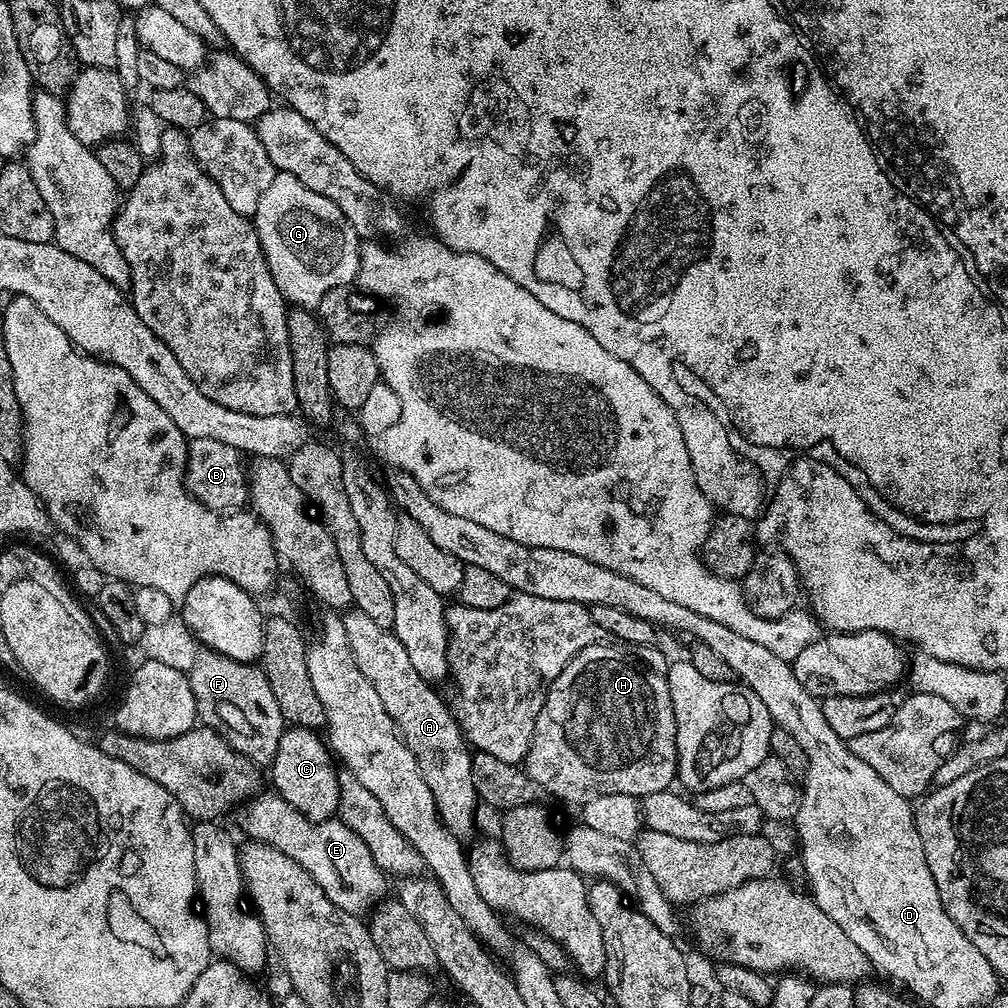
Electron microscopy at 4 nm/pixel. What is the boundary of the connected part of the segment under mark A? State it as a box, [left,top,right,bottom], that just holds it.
[342,606,478,838]

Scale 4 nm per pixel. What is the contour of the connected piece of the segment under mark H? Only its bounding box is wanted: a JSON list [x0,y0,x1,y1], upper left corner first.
[523,644,677,806]

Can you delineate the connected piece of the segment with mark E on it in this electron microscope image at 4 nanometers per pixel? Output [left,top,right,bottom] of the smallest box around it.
[239,795,386,917]

